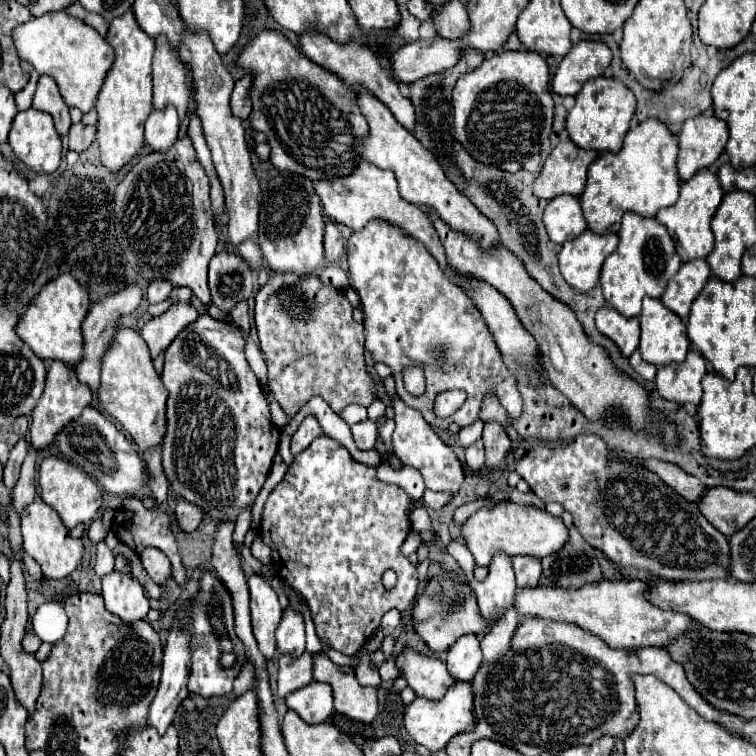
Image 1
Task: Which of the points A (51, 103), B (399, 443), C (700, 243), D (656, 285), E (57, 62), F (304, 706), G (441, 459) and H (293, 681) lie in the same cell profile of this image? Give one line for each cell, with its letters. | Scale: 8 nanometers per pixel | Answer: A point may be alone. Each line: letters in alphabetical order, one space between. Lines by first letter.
A
B G
C
D
E
F
H

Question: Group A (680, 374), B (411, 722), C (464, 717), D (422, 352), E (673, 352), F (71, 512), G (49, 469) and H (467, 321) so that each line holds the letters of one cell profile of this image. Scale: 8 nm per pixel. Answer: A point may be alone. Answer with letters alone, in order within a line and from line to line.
A
B C
D H
E
F G

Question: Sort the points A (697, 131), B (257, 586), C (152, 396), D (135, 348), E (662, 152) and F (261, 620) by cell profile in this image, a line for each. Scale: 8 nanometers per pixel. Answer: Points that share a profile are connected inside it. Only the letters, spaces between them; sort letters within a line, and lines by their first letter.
A
B F
C D
E

